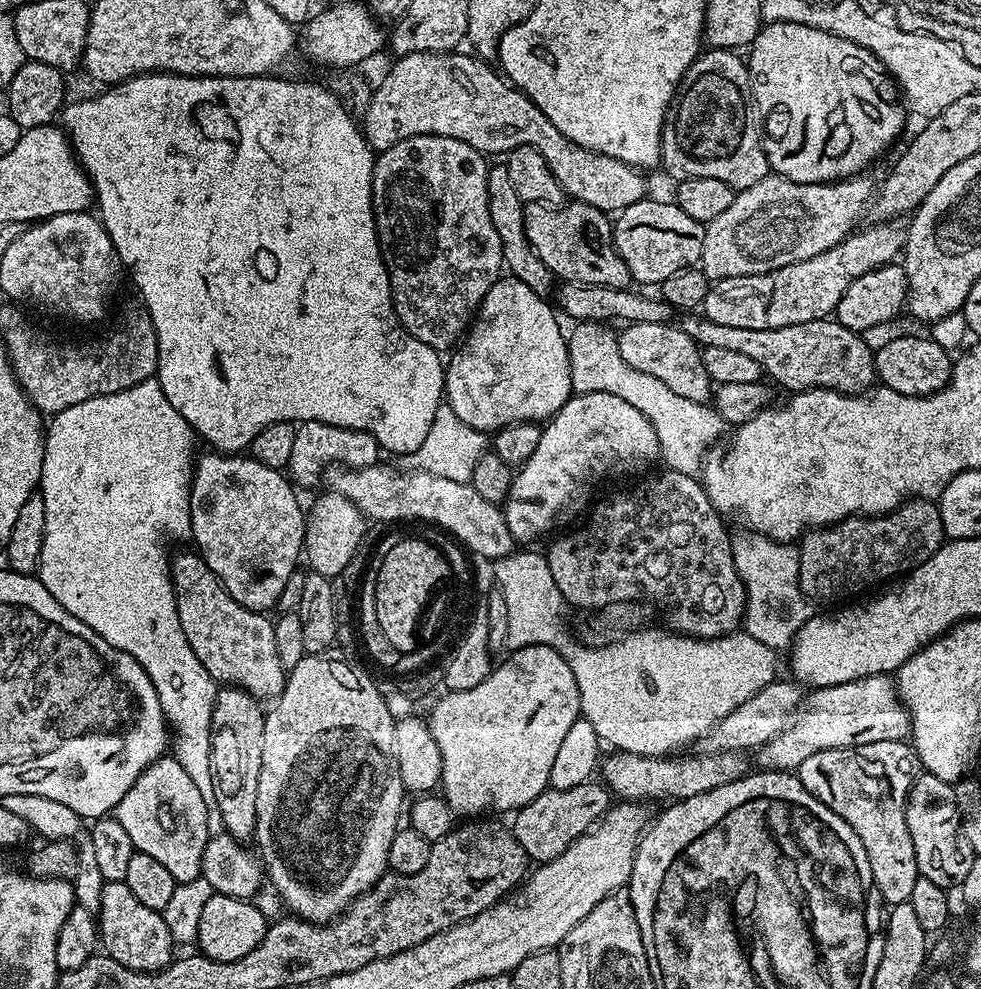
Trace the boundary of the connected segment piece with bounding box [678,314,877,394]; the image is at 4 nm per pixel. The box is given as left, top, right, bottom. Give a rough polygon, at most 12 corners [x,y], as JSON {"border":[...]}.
{"border":[[688,314],[704,348],[735,350],[792,394],[860,394],[877,379],[873,349],[835,319],[770,330]]}

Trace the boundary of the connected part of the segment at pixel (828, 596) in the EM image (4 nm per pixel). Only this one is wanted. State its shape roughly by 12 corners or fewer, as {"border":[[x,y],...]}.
{"border":[[940,509],[813,527],[800,589],[840,600],[922,566],[945,540]]}

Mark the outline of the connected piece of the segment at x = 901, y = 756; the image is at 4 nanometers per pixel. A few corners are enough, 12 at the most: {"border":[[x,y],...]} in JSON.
{"border":[[904,740],[818,750],[805,790],[858,834],[888,906],[921,875]]}

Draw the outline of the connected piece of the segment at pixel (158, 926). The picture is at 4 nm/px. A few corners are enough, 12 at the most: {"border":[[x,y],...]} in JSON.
{"border":[[122,880],[105,883],[98,936],[135,972],[163,972],[174,941],[163,915]]}

